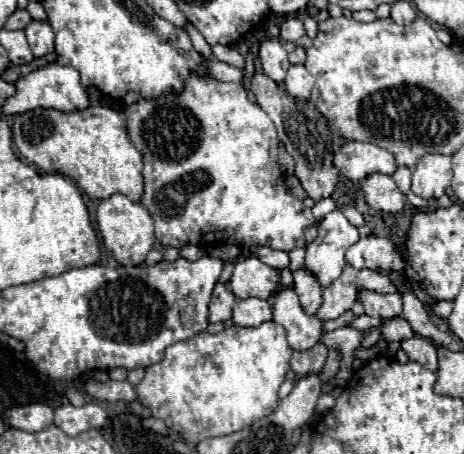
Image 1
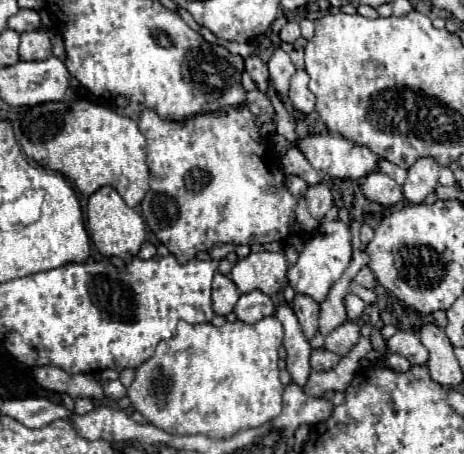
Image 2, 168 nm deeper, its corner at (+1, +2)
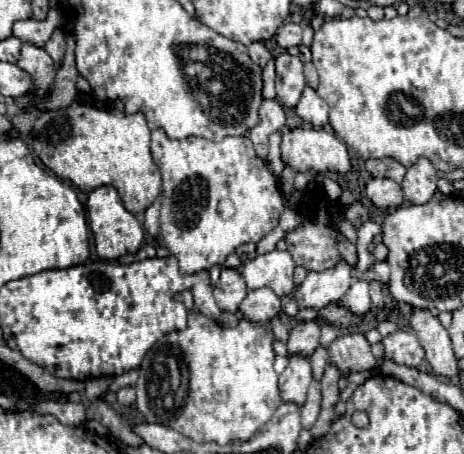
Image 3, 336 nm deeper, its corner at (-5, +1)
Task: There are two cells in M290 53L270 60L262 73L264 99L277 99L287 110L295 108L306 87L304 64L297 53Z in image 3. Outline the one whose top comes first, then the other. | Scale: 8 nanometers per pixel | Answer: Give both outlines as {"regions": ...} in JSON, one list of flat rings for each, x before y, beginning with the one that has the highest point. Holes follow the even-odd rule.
{"regions":[[[282,53,274,60,276,68,276,98,283,108,293,110,306,87,304,64,297,53]],[[270,60,262,73,263,89,262,95,264,99,277,99,276,98,276,68,274,60]]]}

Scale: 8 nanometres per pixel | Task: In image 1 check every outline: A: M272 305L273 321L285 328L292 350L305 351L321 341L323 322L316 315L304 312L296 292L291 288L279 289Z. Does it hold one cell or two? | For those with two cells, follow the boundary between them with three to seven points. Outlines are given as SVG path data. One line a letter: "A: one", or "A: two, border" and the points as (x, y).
A: one

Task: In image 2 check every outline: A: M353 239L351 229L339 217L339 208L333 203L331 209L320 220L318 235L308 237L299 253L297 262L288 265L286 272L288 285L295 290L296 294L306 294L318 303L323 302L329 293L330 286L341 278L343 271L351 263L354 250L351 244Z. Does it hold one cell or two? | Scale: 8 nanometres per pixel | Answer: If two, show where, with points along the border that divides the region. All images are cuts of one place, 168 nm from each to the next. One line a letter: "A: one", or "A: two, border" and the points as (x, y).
A: one

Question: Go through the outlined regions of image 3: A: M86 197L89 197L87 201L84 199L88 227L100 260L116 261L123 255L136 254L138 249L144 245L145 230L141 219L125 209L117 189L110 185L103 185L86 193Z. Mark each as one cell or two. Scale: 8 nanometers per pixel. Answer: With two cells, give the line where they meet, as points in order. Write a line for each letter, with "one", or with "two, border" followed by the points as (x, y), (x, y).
A: one

